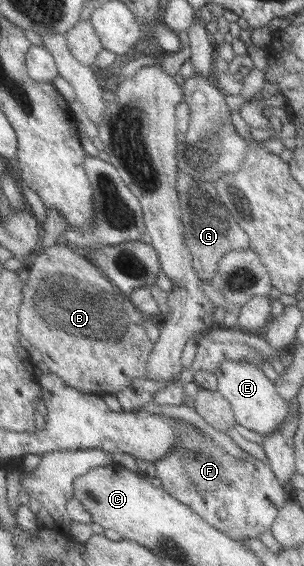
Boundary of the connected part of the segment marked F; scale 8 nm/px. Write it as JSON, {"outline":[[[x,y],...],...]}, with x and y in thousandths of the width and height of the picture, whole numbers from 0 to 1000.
{"outline":[[[592,747],[589,761],[592,788],[566,795],[553,807],[526,809],[526,814],[507,818],[530,860],[763,952],[849,952],[862,942],[891,938],[908,905],[941,882],[941,871],[928,864],[895,864],[895,827],[845,809],[829,807],[829,814],[816,814],[816,809],[793,811],[789,804],[753,804],[737,790],[711,788],[684,770],[658,770],[632,749]]]}

